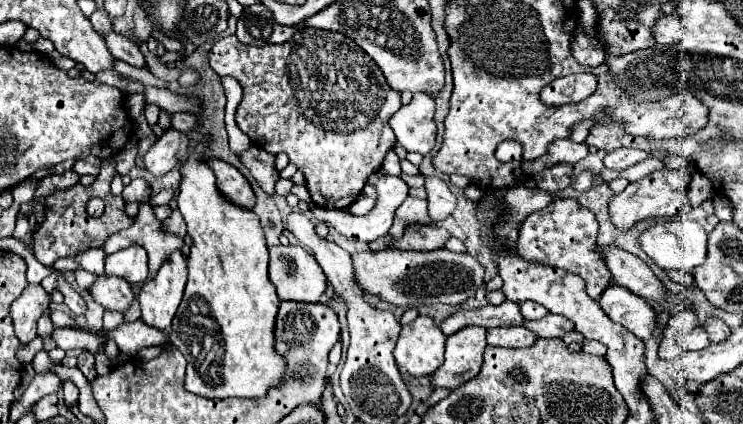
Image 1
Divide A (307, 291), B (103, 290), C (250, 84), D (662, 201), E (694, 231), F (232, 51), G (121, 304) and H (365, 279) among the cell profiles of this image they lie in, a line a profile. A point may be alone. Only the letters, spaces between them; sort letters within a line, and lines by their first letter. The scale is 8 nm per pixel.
A
B G
C F
D
E
H

